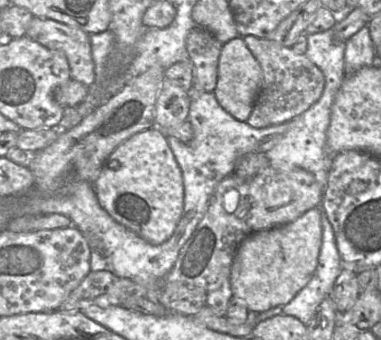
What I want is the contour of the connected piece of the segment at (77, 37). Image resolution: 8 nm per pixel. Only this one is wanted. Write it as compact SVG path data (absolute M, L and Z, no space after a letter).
M34 16L25 36L49 49L63 52L69 63L71 79L89 87L95 82L90 35L86 32L52 19Z

